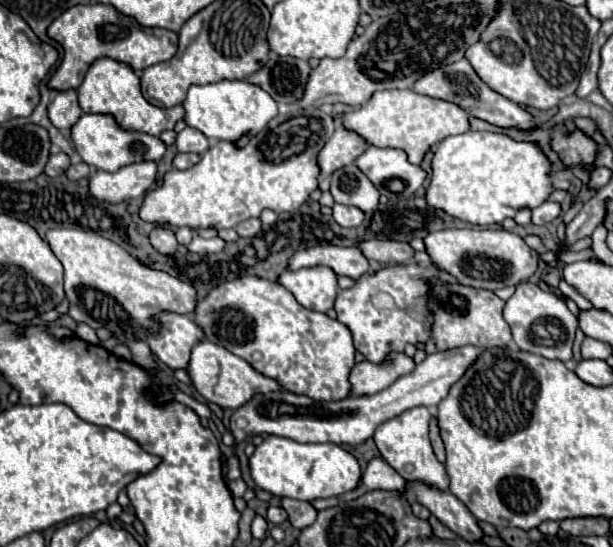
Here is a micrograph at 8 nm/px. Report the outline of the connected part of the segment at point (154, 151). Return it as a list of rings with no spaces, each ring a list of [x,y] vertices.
[[[84,114],[72,126],[70,140],[74,142],[76,152],[88,166],[94,166],[104,172],[116,172],[122,166],[128,166],[134,162],[160,162],[166,152],[166,146],[160,138],[144,132],[126,132],[114,122],[112,116],[106,116],[106,114]]]

